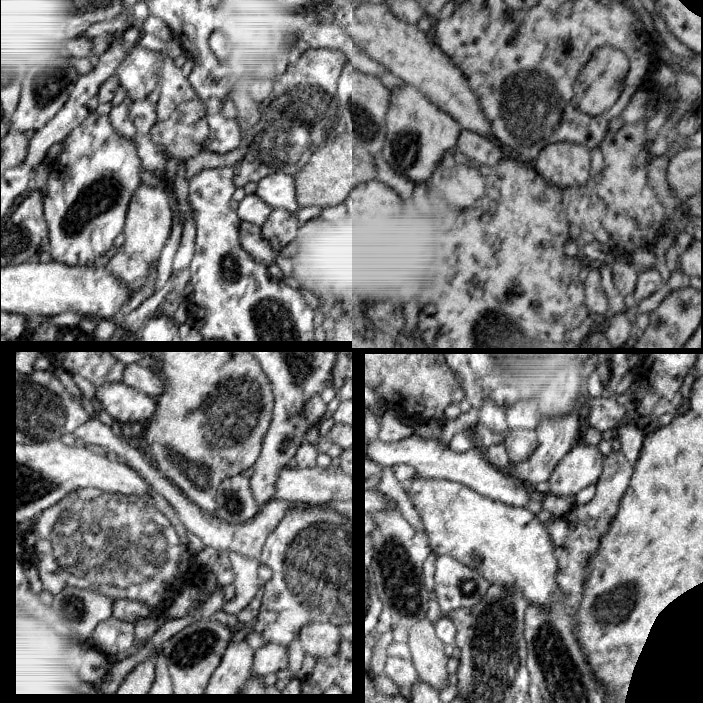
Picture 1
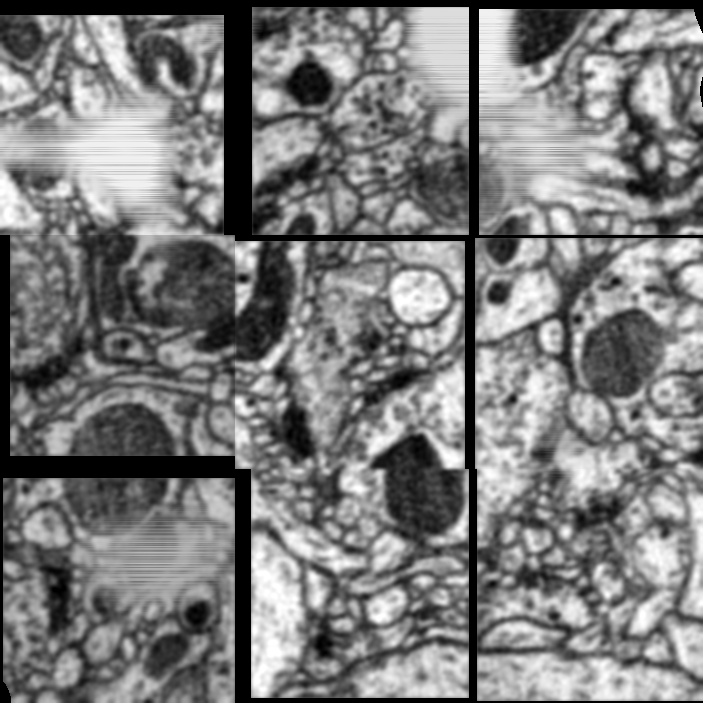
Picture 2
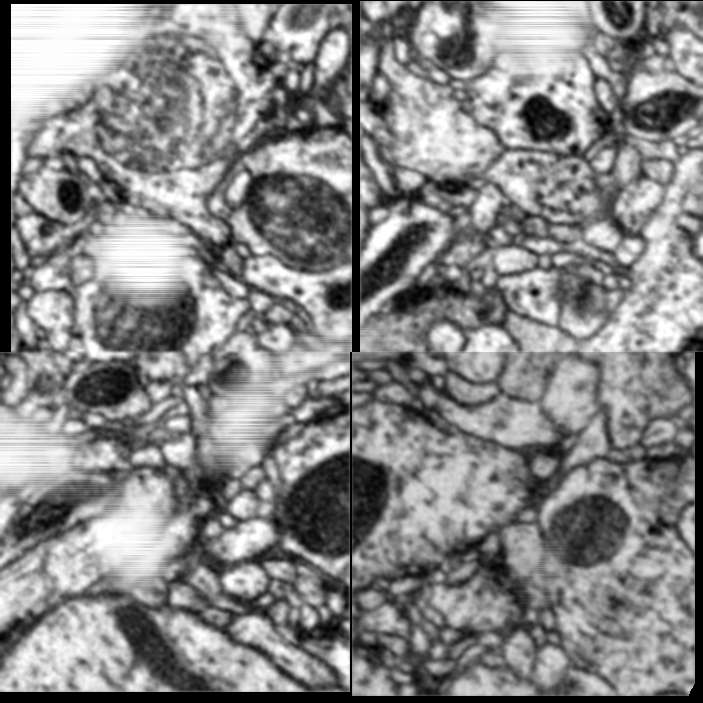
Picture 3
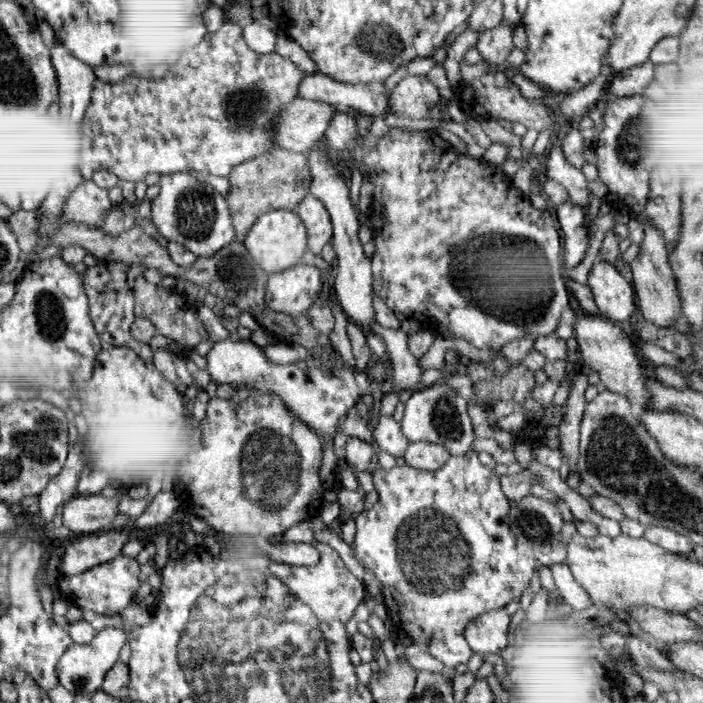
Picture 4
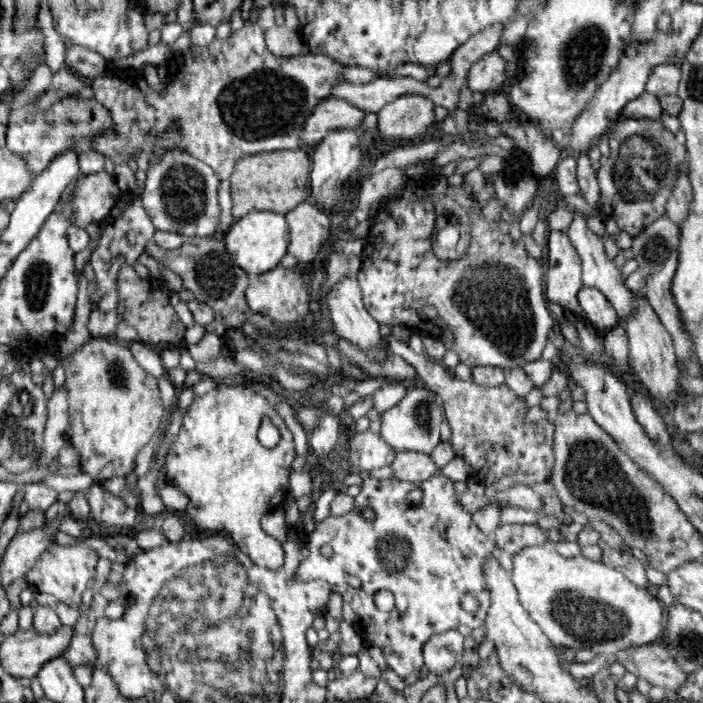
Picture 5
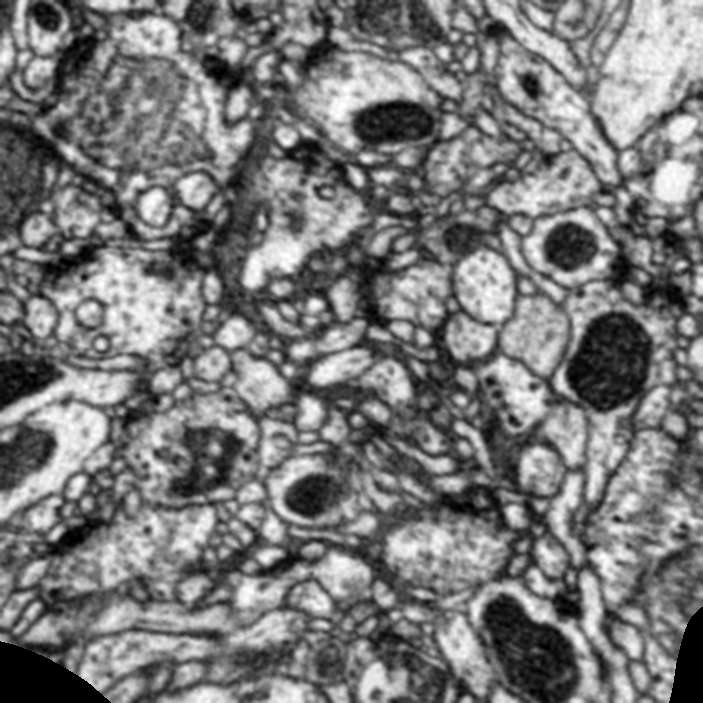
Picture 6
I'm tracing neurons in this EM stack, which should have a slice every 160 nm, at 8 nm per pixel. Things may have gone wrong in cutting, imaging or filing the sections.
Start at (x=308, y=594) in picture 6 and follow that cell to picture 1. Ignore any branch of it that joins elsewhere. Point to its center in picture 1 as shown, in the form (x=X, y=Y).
(x=583, y=466)

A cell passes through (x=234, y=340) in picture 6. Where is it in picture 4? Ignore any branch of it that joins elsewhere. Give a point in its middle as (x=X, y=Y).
(x=388, y=434)

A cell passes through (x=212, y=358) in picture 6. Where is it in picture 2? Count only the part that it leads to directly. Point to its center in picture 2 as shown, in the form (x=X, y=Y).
(x=222, y=422)

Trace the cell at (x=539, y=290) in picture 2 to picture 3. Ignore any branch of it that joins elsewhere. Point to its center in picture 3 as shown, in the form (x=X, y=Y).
(x=504, y=422)

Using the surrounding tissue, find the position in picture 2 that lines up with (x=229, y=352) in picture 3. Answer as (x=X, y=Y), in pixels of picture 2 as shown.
(x=234, y=436)

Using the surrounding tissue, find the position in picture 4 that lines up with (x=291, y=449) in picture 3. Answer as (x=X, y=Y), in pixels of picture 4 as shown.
(x=474, y=340)

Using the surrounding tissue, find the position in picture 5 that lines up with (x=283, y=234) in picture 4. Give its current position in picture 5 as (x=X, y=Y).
(x=275, y=235)

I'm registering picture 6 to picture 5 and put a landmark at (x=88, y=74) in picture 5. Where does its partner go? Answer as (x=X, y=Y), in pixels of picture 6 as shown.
(x=701, y=204)

